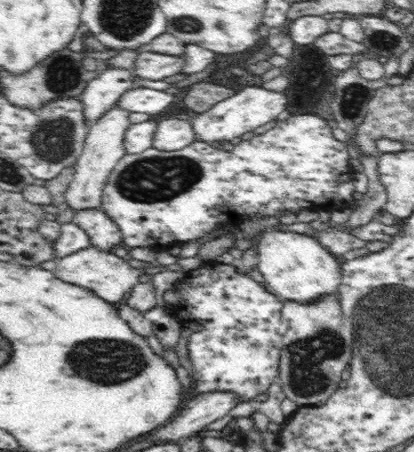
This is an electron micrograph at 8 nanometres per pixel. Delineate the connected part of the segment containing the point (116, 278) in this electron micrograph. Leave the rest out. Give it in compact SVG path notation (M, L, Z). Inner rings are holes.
M90 246L84 250L78 250L74 254L68 254L64 258L55 258L55 267L51 270L60 280L68 284L75 284L82 288L91 290L96 296L99 296L106 302L115 303L123 302L124 294L139 282L139 276L142 273L158 273L162 272L160 268L140 268L136 269L128 265L128 261L114 255L110 251L100 250Z

